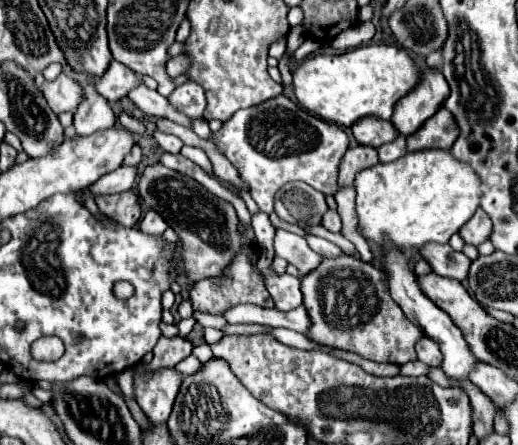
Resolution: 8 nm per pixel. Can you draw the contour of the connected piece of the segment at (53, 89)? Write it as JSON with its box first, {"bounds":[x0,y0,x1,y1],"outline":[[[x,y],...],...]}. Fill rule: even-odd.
{"bounds":[44,72,84,114],"outline":[[[62,72],[54,82],[46,82],[44,98],[48,100],[54,114],[62,114],[62,112],[74,114],[78,110],[78,104],[82,104],[84,100],[84,92],[70,76]]]}

